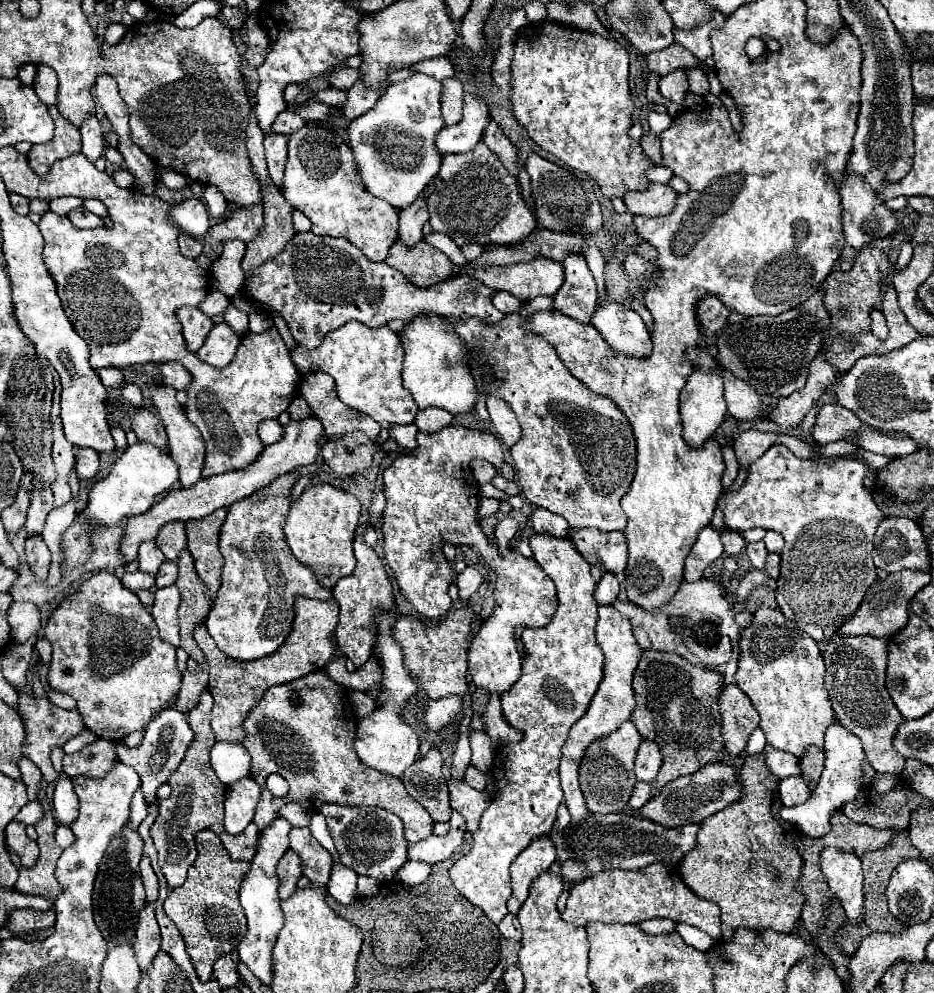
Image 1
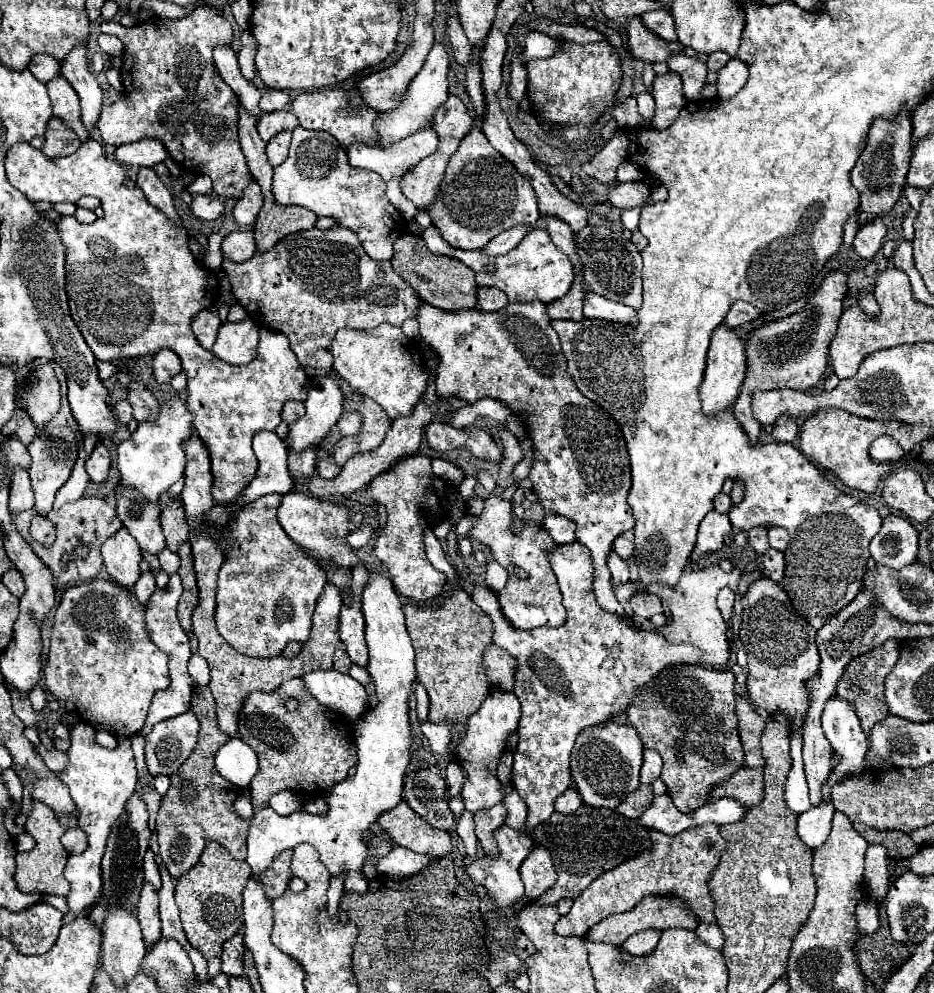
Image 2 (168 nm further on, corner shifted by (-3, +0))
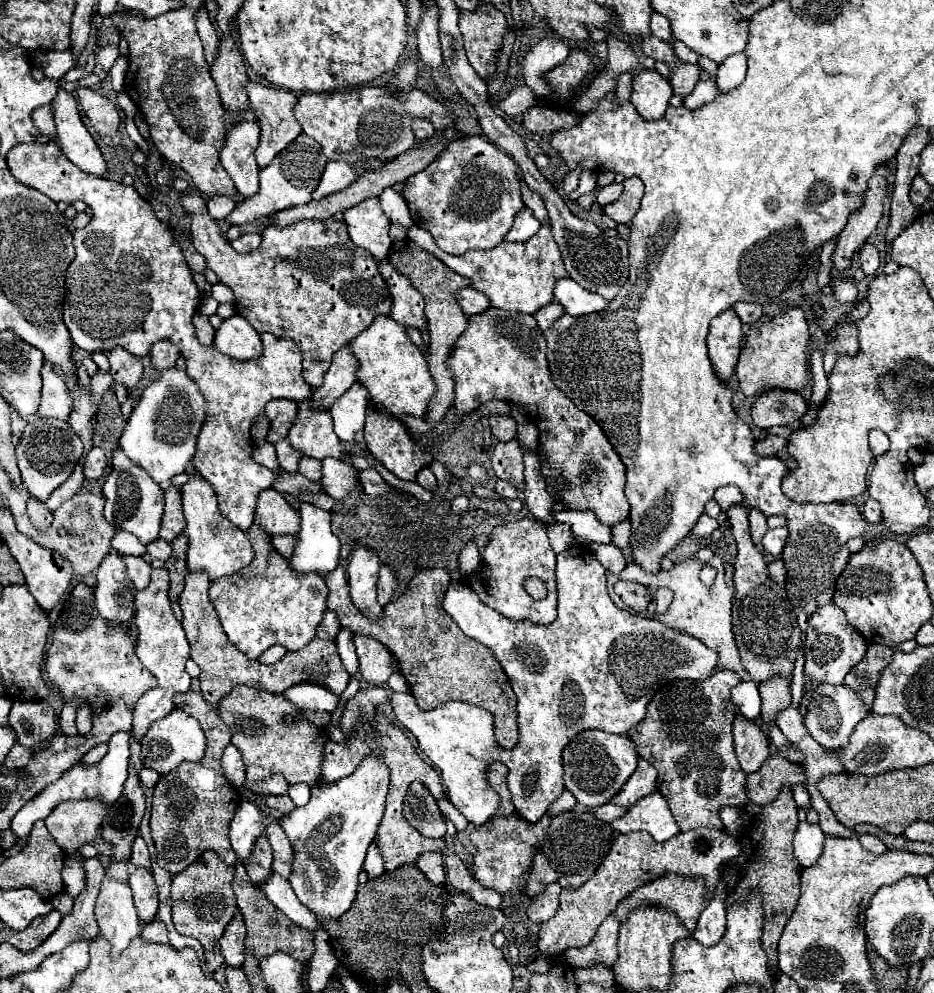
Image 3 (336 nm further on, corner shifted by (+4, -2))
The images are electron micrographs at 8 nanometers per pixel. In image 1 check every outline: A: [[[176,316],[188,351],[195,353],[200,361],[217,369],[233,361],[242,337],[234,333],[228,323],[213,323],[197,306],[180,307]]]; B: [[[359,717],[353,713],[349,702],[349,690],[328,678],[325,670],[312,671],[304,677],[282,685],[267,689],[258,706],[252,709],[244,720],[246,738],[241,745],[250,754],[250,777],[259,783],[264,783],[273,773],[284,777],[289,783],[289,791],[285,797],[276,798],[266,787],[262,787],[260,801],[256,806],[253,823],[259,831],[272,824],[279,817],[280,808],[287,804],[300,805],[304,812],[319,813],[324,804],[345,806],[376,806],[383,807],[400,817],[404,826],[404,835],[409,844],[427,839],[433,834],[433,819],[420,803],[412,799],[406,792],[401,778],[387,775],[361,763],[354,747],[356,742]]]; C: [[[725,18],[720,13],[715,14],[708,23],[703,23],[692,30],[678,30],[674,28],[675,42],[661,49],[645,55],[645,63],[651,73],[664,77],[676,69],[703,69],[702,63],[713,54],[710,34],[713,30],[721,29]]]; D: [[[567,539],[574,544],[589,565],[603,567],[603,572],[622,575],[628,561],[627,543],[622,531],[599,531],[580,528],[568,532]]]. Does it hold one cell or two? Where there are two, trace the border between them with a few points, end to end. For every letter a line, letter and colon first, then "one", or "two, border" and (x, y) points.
A: two, border (215, 324), (208, 331), (205, 339), (195, 351), (196, 353)
B: one
C: two, border (674, 42), (678, 42), (701, 61)
D: one

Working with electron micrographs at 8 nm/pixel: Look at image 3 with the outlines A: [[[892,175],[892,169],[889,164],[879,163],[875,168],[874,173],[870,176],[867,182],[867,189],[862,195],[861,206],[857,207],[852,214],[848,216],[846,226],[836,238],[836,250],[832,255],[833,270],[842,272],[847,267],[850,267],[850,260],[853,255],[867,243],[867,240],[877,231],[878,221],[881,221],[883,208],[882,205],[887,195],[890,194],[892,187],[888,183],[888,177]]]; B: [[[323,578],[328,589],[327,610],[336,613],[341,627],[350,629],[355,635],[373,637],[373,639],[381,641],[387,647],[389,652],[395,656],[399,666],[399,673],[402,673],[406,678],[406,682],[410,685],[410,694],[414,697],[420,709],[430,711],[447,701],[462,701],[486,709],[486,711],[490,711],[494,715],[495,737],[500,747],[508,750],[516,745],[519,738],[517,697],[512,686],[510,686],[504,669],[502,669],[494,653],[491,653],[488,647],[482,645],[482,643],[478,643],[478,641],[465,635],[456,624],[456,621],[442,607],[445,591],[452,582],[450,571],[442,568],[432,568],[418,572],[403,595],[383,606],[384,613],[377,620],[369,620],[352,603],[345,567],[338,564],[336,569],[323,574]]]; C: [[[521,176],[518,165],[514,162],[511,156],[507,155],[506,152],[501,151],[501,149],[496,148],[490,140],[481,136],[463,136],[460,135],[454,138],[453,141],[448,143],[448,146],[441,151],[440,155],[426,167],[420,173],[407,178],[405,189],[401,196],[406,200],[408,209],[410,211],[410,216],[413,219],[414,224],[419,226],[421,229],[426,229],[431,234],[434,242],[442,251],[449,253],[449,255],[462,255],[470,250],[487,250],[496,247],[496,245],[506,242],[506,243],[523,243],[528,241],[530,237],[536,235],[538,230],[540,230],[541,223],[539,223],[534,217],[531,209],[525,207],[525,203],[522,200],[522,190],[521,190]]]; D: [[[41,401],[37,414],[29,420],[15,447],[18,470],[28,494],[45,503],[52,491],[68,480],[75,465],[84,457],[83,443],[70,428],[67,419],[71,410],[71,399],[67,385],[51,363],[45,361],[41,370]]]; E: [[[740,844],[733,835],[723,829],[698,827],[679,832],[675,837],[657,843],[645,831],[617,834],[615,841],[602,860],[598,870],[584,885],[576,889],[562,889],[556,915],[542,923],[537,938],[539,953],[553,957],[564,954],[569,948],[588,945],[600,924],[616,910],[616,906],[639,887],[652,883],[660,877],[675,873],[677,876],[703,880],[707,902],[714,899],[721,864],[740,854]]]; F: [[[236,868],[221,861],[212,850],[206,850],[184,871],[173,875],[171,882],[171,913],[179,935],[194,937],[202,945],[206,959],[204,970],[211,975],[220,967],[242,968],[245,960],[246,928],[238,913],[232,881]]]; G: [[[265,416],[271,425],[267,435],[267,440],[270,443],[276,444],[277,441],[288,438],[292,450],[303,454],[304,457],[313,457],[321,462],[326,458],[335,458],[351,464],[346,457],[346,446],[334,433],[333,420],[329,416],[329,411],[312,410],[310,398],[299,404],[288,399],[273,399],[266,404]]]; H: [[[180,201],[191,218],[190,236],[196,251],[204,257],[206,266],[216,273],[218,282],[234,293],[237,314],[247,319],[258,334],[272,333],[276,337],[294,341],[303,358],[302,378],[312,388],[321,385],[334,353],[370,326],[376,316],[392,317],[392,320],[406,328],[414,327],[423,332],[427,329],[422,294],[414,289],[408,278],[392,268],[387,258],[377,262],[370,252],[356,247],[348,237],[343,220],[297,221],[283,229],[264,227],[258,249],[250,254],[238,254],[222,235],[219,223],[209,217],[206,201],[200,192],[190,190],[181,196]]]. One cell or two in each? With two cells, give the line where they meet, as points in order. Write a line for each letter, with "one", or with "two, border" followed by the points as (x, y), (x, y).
A: one
B: one
C: two, border (525, 207), (513, 218), (511, 226), (503, 235), (503, 241)
D: two, border (35, 415), (51, 417), (66, 421)
E: one
F: two, border (237, 912), (225, 926), (223, 933), (218, 939), (218, 948), (224, 965)
G: two, border (298, 404), (297, 416), (287, 432), (287, 437)
H: two, border (379, 262), (378, 270), (387, 284), (388, 292), (392, 298), (389, 316)

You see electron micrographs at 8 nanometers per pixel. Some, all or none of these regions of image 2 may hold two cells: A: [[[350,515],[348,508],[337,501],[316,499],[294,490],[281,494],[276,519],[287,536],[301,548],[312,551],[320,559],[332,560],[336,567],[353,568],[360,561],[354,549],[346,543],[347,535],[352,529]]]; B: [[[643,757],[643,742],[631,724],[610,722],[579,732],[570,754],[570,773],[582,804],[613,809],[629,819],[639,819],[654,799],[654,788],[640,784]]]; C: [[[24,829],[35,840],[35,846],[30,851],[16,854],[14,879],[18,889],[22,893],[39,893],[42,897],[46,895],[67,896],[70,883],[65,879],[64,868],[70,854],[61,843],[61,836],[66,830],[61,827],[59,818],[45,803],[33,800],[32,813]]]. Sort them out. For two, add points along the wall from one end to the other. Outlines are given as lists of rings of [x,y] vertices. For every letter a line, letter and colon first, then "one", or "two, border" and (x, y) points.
A: one
B: two, border (640, 785), (627, 796), (616, 809)
C: one

